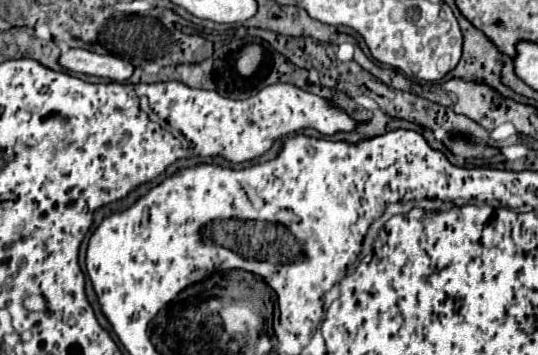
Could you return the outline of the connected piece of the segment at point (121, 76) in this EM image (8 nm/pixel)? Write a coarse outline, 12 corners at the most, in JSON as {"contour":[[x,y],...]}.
{"contour":[[65,50],[59,64],[71,72],[127,82],[133,66],[111,54]]}

